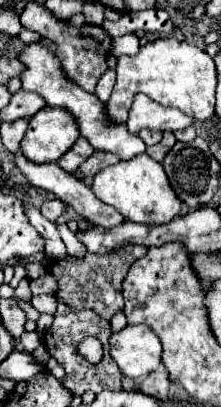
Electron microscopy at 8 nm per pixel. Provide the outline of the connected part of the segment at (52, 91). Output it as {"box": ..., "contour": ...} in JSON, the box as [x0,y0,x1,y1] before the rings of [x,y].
{"box":[20,41,146,161],"contour":[[[38,41],[26,43],[24,51],[20,53],[20,63],[24,65],[24,69],[20,73],[22,89],[42,95],[46,99],[46,103],[52,107],[62,107],[62,109],[70,111],[72,117],[76,119],[76,125],[78,125],[82,137],[86,137],[94,149],[116,153],[124,161],[146,151],[144,141],[138,135],[130,135],[124,123],[112,125],[112,121],[108,121],[108,113],[104,113],[106,103],[102,103],[96,95],[80,89],[76,83],[72,83],[70,79],[64,77],[64,71],[60,69],[60,59],[56,59],[54,49],[46,47],[44,43],[38,43]]]}

